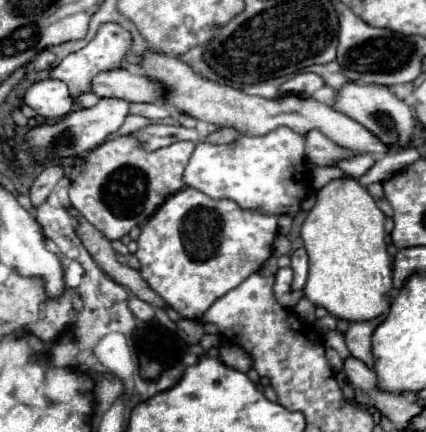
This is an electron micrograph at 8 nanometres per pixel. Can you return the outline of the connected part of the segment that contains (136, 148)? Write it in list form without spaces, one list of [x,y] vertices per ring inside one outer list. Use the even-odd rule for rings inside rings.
[[[120,135],[78,157],[70,173],[70,203],[106,239],[122,239],[136,225],[144,225],[152,213],[184,187],[182,173],[194,151],[192,141],[172,143],[158,151],[144,151],[136,135]]]

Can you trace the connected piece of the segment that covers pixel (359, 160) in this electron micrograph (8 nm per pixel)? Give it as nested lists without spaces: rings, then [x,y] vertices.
[[[354,155],[352,159],[346,159],[346,161],[338,161],[336,163],[340,169],[344,169],[346,173],[350,173],[352,177],[360,177],[364,175],[372,165],[374,165],[374,159],[370,155]]]

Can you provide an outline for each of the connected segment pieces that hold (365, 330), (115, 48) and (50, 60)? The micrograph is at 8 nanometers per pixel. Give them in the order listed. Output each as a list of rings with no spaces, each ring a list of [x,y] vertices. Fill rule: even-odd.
[[[384,315],[366,321],[366,323],[350,323],[348,333],[344,335],[346,345],[350,349],[350,355],[360,359],[362,363],[366,363],[370,369],[374,367],[374,357],[372,357],[372,333],[374,329],[384,321]]]
[[[102,23],[102,27],[98,29],[96,37],[78,53],[70,53],[66,59],[62,59],[62,63],[58,63],[52,71],[50,71],[50,79],[60,79],[68,85],[70,97],[78,99],[84,93],[92,91],[92,79],[94,75],[102,73],[102,71],[114,71],[120,69],[126,61],[126,51],[132,47],[132,33],[128,29],[124,29],[120,23]]]
[[[40,51],[34,59],[32,59],[32,69],[34,71],[44,71],[44,69],[50,69],[52,65],[54,65],[54,61],[56,61],[56,57],[54,57],[54,53],[52,51]]]

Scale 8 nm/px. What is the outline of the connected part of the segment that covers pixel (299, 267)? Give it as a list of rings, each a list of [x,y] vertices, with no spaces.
[[[296,249],[290,255],[290,259],[292,259],[290,267],[292,267],[292,273],[294,273],[290,289],[292,291],[300,291],[304,287],[304,283],[306,283],[306,277],[308,277],[308,255],[306,255],[304,249]]]

